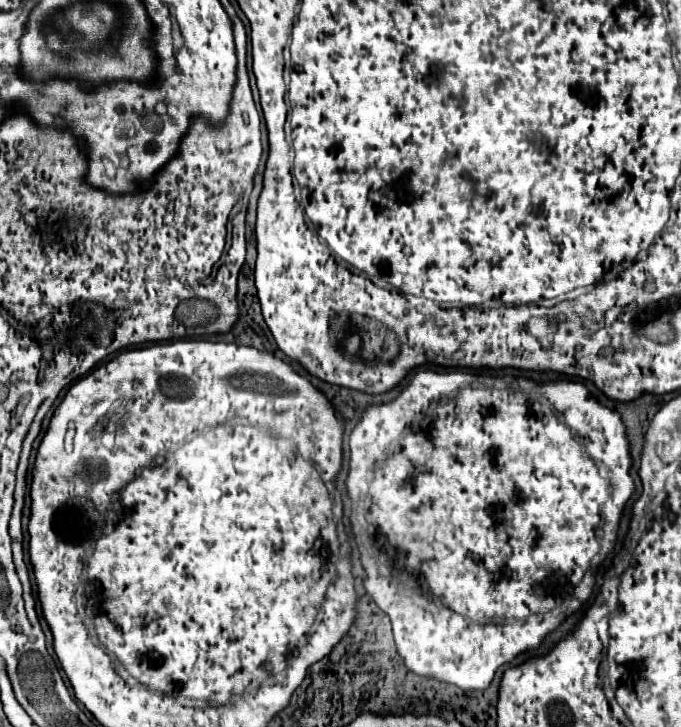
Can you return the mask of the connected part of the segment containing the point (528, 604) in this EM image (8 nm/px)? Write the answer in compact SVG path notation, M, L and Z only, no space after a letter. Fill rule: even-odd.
M421 368L413 374L409 384L399 392L397 398L393 398L391 402L381 402L365 408L363 416L359 418L357 426L353 426L354 429L349 436L349 475L345 485L352 501L351 530L355 534L355 542L361 554L361 566L367 572L367 578L363 580L363 588L371 596L371 600L375 600L375 604L391 618L395 646L405 662L405 668L413 674L431 678L435 682L451 684L461 690L489 688L489 684L495 678L495 672L503 664L513 662L519 654L537 650L549 634L553 634L568 616L582 607L581 602L569 602L575 598L571 588L575 588L585 580L595 580L594 574L589 570L591 566L595 566L595 570L599 569L607 554L612 552L617 542L617 530L625 504L635 494L635 480L631 476L633 458L621 414L617 410L609 410L595 396L591 396L591 392L583 382L571 382L571 380L535 382L531 378L517 378L515 394L507 388L497 388L493 384L495 384L493 378L485 380L485 376L473 372L463 372L463 370L439 372L431 368ZM603 512L605 512L605 536L601 538Z

